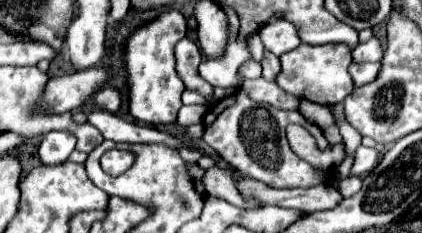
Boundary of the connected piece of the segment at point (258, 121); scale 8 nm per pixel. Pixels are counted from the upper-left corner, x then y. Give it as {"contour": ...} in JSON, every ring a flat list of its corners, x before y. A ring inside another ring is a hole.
{"contour":[[236,91,230,97,224,97,222,101,214,103,210,109,212,111,208,111,204,117,204,137,202,139,242,175,258,179,276,189,312,187,312,185,322,185,330,179,326,171,318,171,310,167,288,145,286,125,300,123,304,129,308,129,314,135,320,147,328,147,328,141,322,135,322,129,306,121,298,111,282,111,282,109,276,111,276,107,258,105,252,99,248,99,242,91]]}

